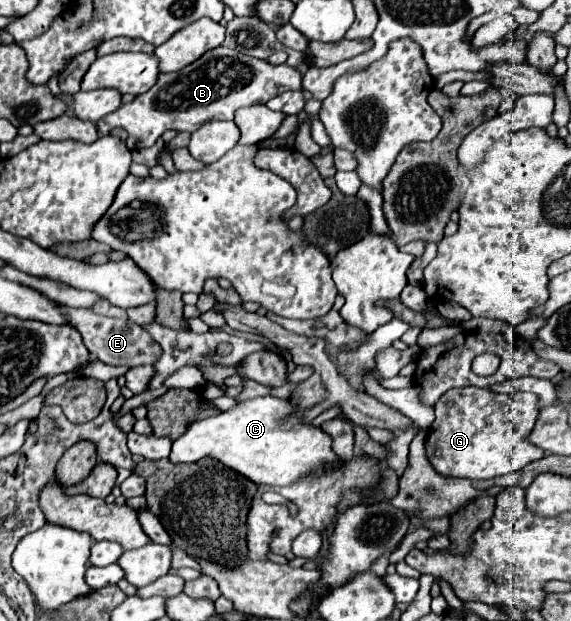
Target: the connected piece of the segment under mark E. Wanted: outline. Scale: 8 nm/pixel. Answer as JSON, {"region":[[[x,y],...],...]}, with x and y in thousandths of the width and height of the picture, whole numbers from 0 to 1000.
{"region":[[[119,493],[109,502],[123,515],[123,522],[144,538],[144,548],[147,548],[151,560],[158,564],[158,570],[186,586],[231,593],[231,589],[245,589],[245,586],[270,586],[284,570],[280,557],[263,544],[263,538],[252,535],[242,522],[235,522],[228,515],[186,512],[186,509],[165,506],[161,499],[133,499],[133,496],[119,496]]]}

